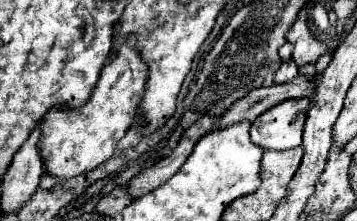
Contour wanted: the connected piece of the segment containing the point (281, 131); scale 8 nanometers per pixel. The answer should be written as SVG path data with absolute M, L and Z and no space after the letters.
M301 98L297 102L281 102L281 106L273 106L273 110L267 110L253 122L251 140L263 150L291 150L301 146L303 124L307 110L311 108L309 102L309 98Z

